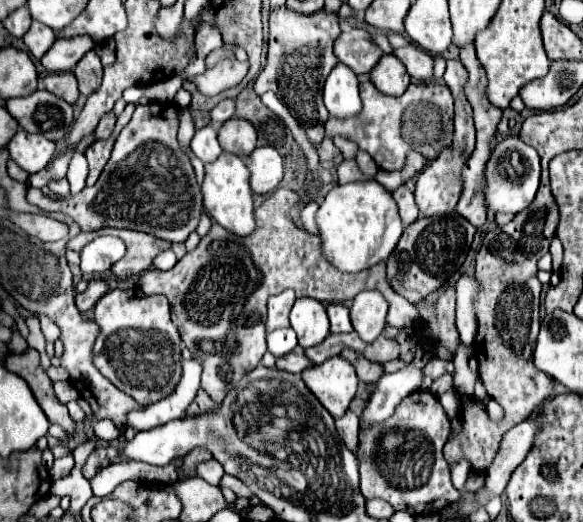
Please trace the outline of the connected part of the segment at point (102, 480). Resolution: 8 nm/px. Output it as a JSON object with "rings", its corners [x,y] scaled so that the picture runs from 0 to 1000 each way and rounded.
{"rings":[[[199,883],[168,902],[161,918],[154,918],[158,944],[165,952],[185,952],[206,925],[220,918],[244,918],[244,921],[271,921],[271,925],[302,925],[302,895],[288,887],[285,895],[261,895],[250,887],[226,887],[226,883]]]}

